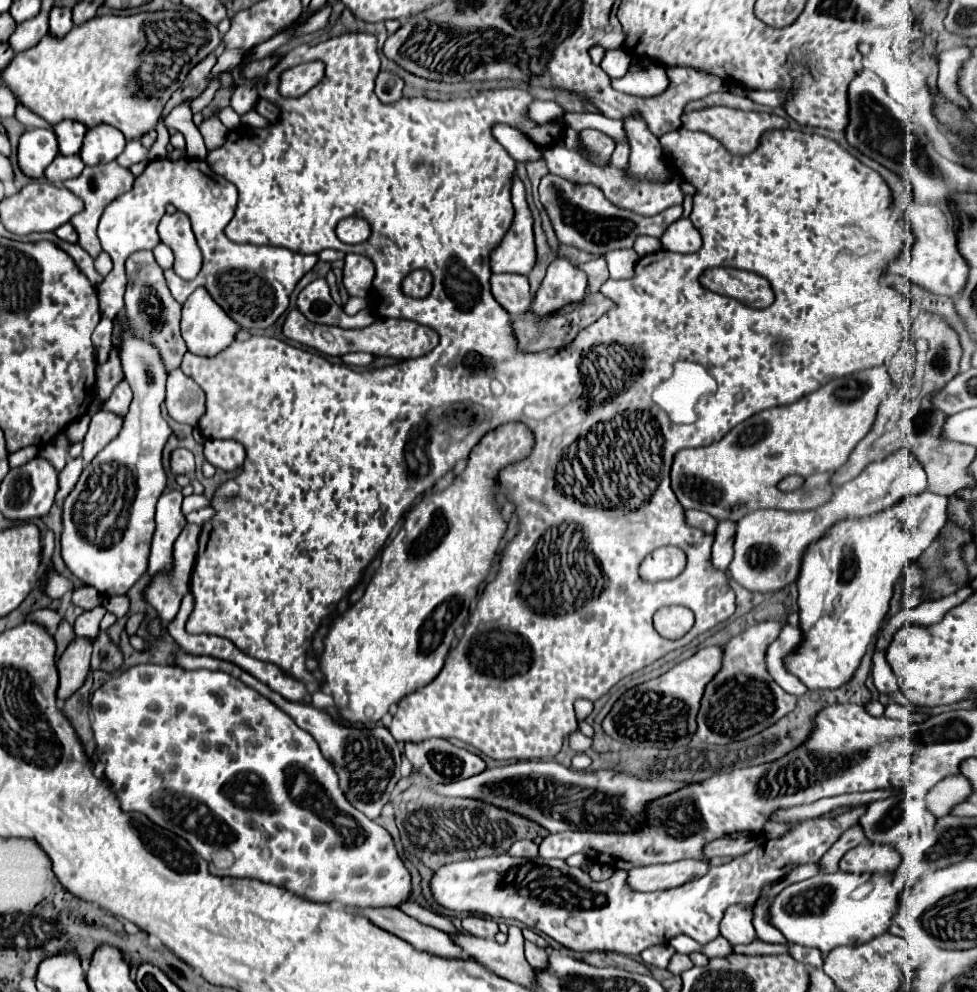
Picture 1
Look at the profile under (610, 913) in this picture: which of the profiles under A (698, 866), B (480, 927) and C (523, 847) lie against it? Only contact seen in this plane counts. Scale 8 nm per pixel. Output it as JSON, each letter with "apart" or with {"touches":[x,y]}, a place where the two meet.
{"A":{"touches":[661,889]},"B":{"touches":[481,916]},"C":{"touches":[521,856]}}

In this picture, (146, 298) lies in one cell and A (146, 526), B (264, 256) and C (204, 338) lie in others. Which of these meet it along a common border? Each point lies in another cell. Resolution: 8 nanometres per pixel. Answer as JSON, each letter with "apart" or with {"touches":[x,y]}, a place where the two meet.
{"A":{"touches":[146,340]},"B":{"touches":[126,274]},"C":{"touches":[180,329]}}

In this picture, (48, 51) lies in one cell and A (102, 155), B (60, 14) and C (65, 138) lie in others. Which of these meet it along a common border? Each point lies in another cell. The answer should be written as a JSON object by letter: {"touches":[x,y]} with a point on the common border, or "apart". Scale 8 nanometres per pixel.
{"A":{"touches":[110,125]},"B":{"touches":[61,36]},"C":{"touches":[71,119]}}

